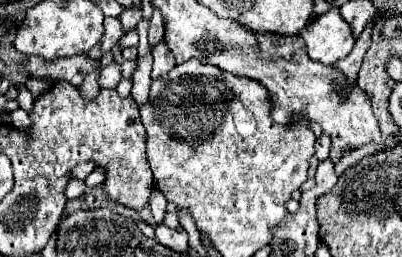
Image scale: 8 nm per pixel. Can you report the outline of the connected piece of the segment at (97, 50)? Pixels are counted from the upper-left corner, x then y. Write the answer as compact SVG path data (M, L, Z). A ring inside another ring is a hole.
M104 18L104 36L100 38L100 42L88 52L90 58L100 58L102 52L110 50L122 36L124 36L124 28L120 18Z

